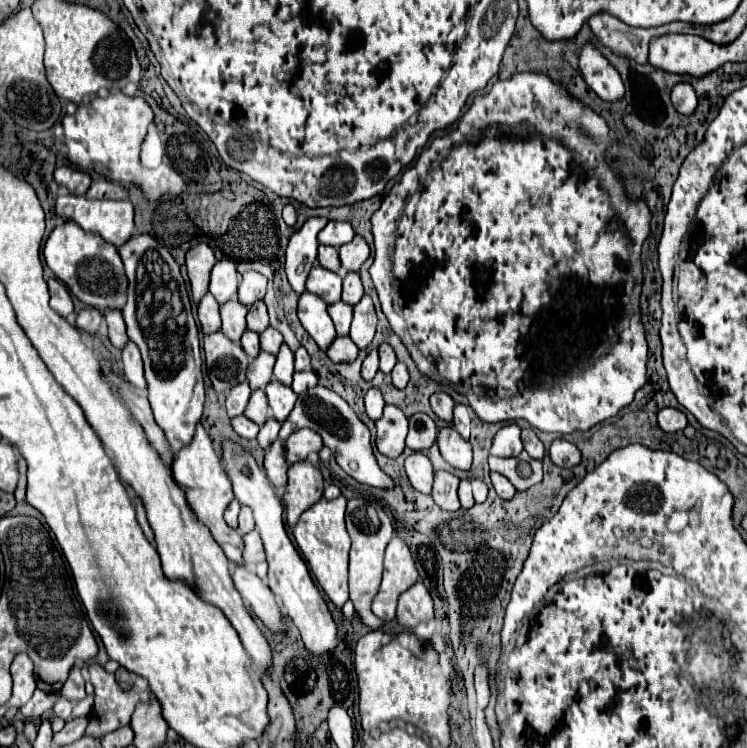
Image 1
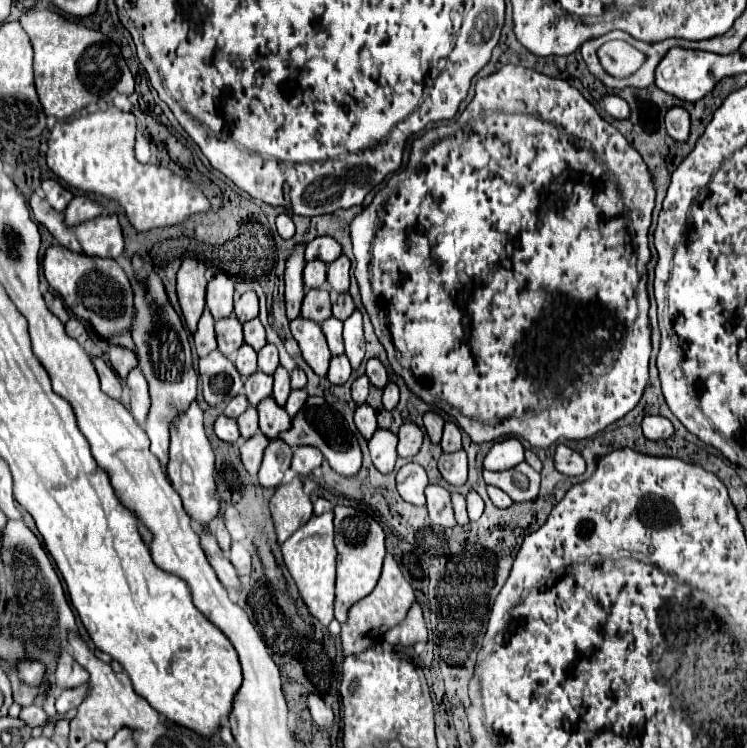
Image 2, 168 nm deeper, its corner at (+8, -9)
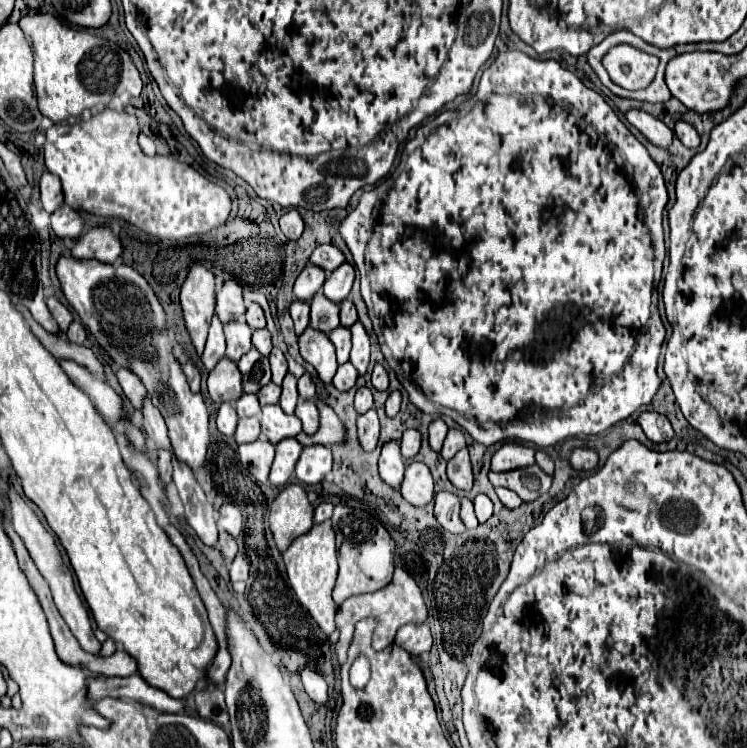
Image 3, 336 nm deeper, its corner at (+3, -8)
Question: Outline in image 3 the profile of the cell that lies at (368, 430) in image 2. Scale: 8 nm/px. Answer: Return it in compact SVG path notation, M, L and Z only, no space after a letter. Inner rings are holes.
M369 410L367 414L357 418L357 434L359 434L361 448L365 452L375 450L377 440L379 440L379 418L375 410Z

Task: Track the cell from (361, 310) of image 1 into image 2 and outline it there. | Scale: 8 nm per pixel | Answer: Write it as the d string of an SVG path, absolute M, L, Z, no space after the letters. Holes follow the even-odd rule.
M358 309L344 321L344 347L352 369L358 369L364 359L364 327L362 313Z

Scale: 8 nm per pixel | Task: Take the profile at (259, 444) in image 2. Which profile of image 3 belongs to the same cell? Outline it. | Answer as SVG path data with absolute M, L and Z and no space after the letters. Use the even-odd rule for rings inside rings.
M259 438L251 444L241 444L237 452L239 452L239 462L255 476L255 480L267 484L269 468L275 456L275 446L265 438Z

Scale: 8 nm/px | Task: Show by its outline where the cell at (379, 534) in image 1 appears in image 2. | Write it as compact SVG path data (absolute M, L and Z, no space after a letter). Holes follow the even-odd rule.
M334 507L334 527L336 527L336 549L338 549L338 577L336 577L336 603L334 617L344 623L348 611L362 597L370 595L378 583L384 559L384 531L382 527L364 511L354 507Z

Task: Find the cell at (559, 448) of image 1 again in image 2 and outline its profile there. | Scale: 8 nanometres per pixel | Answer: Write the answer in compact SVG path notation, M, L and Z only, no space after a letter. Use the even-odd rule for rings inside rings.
M558 445L556 453L554 453L554 467L562 473L562 475L582 475L586 465L580 453L572 451L566 445Z

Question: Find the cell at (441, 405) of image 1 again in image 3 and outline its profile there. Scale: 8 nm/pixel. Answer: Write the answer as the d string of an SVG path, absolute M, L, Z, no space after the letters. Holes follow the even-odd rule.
M437 418L437 420L433 420L431 422L431 426L429 426L429 446L435 450L435 452L439 452L441 450L441 446L443 446L443 440L445 440L445 436L447 436L447 424L441 420L441 418Z

